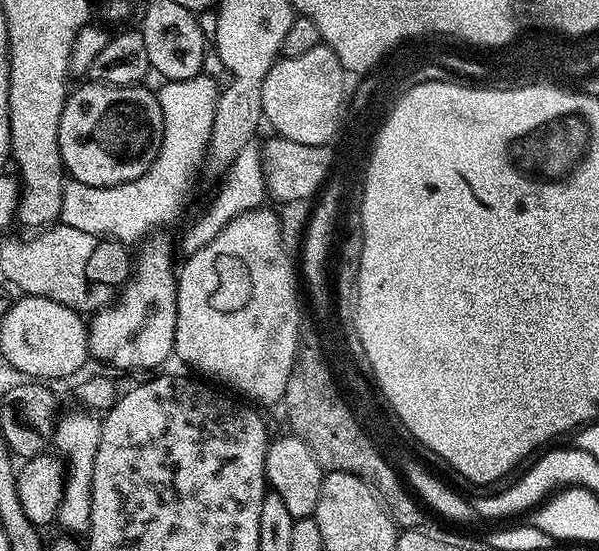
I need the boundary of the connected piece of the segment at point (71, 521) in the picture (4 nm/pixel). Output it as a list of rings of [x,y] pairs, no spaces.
[[[63,412],[57,418],[52,434],[52,445],[55,445],[53,448],[56,450],[57,456],[61,457],[64,462],[66,475],[66,485],[62,488],[62,502],[58,508],[56,521],[59,526],[62,524],[66,528],[63,530],[70,535],[85,534],[90,527],[92,467],[96,459],[96,447],[100,443],[100,431],[102,430],[99,418],[93,412],[78,412],[82,413],[64,414],[65,412]]]

